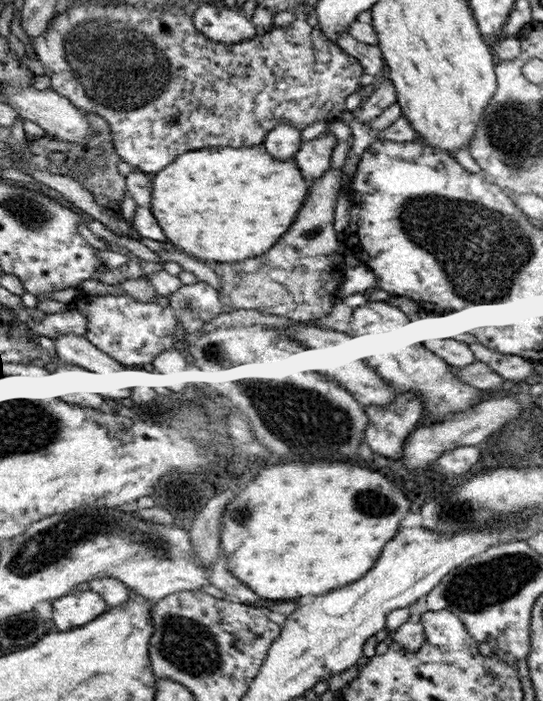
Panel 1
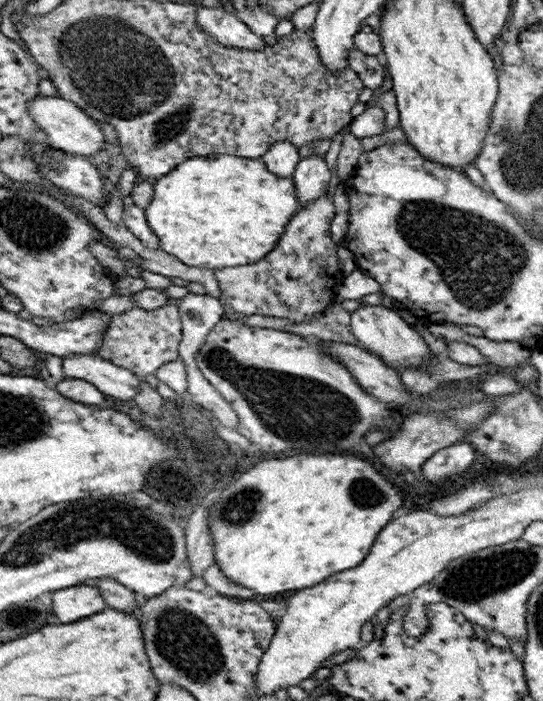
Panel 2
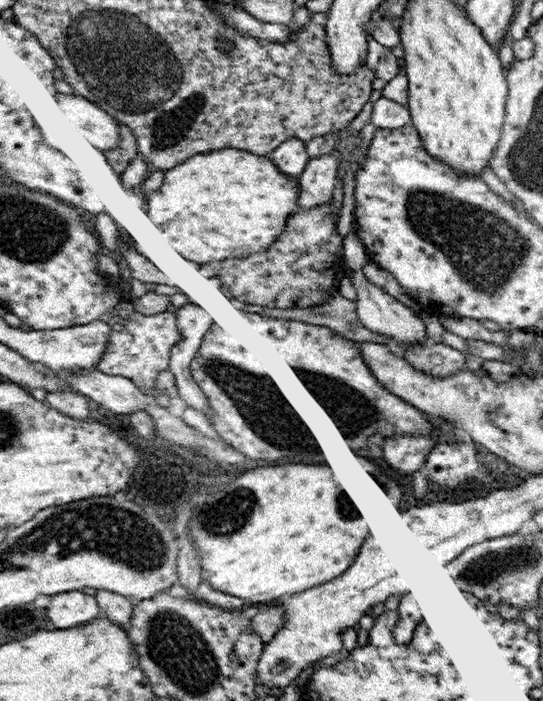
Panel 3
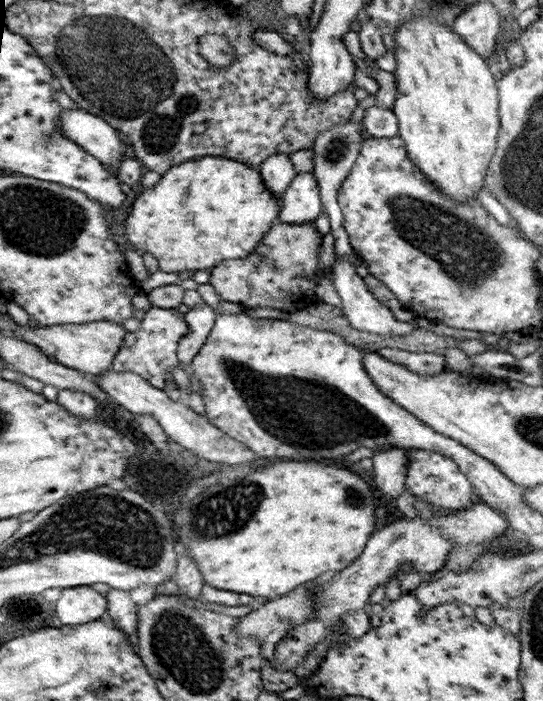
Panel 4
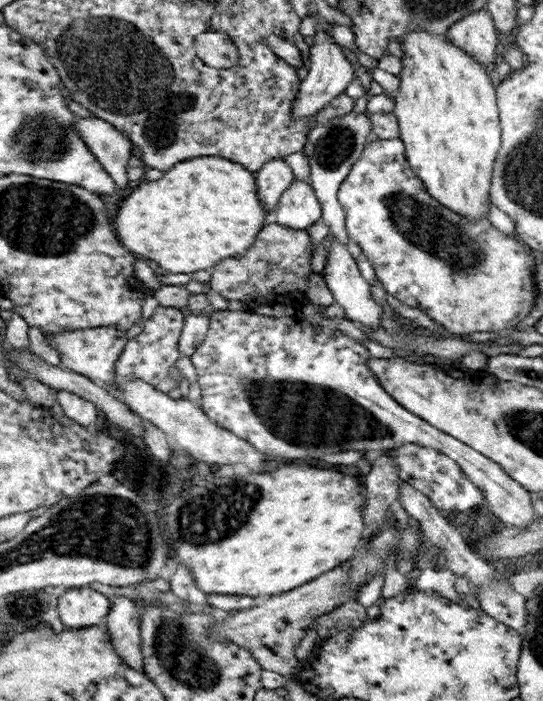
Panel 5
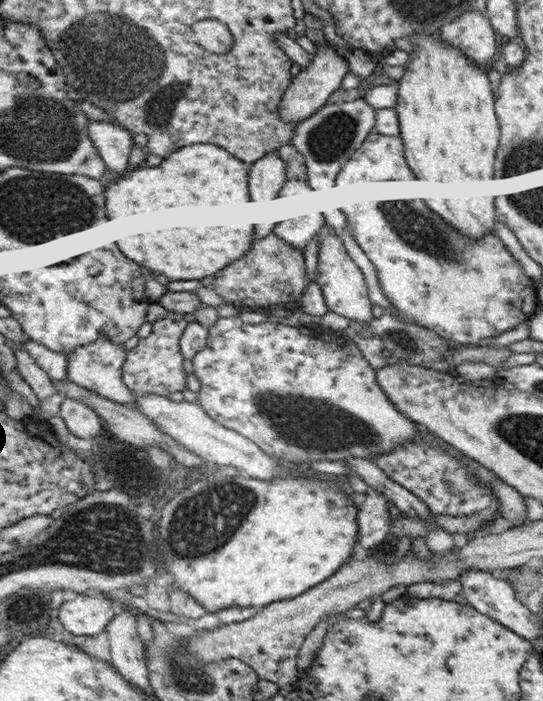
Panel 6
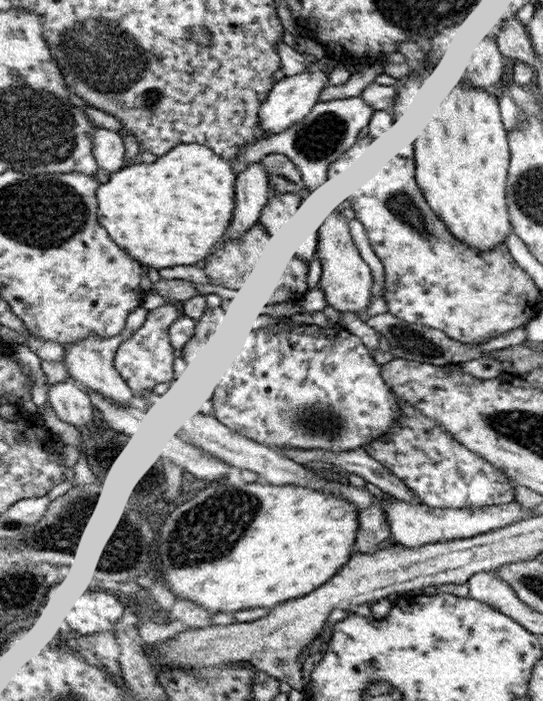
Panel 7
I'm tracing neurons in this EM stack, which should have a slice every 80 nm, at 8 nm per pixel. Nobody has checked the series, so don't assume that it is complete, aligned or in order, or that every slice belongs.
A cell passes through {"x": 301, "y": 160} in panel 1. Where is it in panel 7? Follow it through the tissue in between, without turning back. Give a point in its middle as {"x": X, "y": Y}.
{"x": 280, "y": 217}

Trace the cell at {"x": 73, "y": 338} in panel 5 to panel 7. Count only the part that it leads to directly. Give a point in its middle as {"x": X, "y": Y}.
{"x": 91, "y": 361}

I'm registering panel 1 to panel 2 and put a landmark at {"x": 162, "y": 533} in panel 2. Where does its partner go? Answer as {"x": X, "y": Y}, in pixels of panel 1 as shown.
{"x": 162, "y": 536}

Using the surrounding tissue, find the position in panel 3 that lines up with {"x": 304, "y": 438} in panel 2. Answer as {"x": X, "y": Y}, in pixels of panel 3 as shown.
{"x": 296, "y": 444}

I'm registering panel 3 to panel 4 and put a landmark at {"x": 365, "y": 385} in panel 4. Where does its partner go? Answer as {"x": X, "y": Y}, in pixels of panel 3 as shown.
{"x": 373, "y": 379}

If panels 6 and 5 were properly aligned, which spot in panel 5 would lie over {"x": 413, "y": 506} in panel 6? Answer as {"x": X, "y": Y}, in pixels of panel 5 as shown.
{"x": 411, "y": 497}

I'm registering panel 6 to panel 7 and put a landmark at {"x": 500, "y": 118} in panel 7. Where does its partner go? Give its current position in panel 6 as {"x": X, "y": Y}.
{"x": 489, "y": 102}

